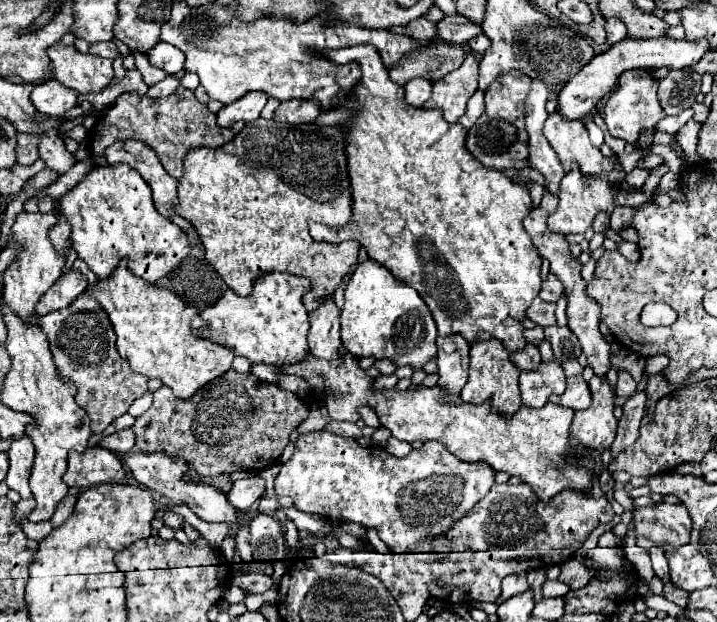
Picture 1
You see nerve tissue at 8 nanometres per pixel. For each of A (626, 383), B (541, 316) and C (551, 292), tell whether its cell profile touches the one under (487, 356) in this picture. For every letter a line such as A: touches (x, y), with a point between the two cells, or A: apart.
A: apart
B: apart
C: apart

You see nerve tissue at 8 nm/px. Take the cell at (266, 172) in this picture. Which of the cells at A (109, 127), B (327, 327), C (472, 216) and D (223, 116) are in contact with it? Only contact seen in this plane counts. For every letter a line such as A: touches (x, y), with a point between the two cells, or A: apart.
A: touches (205, 146)
B: touches (321, 303)
C: touches (347, 176)
D: touches (254, 120)

